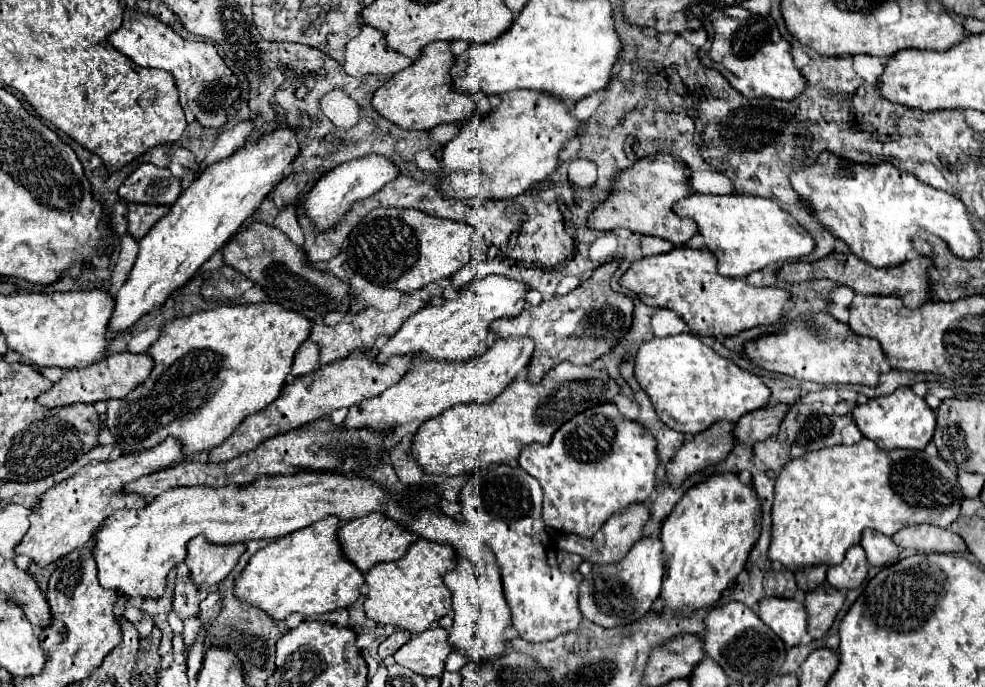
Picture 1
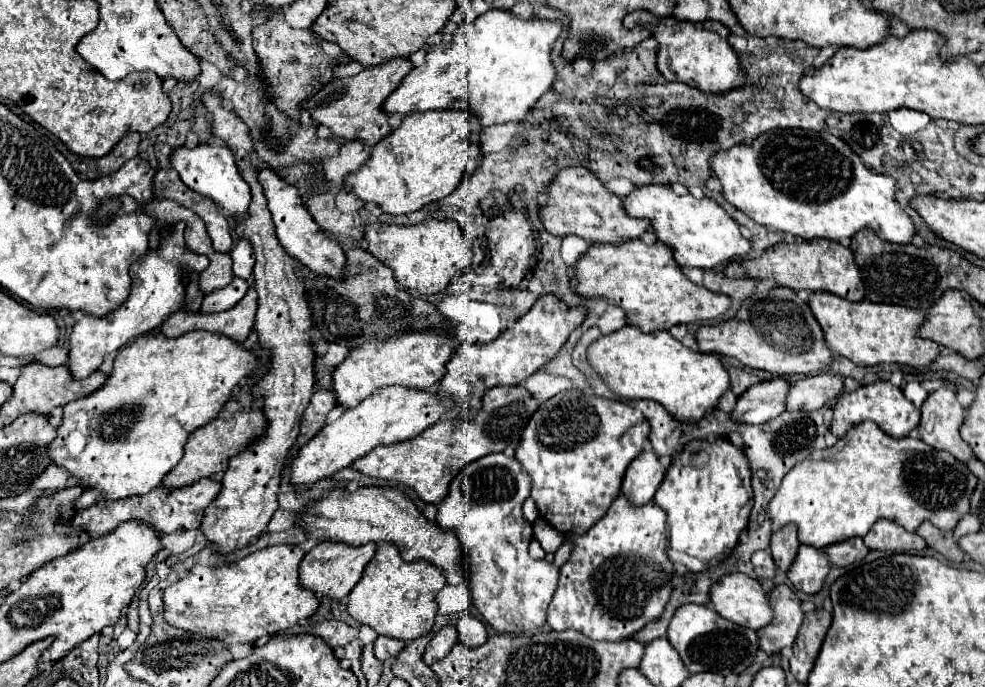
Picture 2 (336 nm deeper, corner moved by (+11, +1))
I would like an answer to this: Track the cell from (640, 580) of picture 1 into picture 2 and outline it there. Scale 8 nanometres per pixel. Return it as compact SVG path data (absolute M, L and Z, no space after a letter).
M619 493L609 511L585 535L565 533L567 539L573 543L573 549L567 563L559 569L561 571L559 587L549 605L547 623L551 625L551 629L557 631L575 629L595 641L597 639L621 641L633 637L647 623L659 619L673 591L673 563L665 553L667 549L665 519L667 519L665 511L653 501L645 503L645 507L633 507L627 495Z

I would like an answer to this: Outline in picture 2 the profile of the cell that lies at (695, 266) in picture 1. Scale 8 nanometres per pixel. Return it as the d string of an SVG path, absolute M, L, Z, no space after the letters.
M633 239L621 245L591 245L571 271L577 279L573 289L577 295L585 299L603 297L615 303L625 311L627 323L643 333L669 329L677 323L719 319L731 303L727 295L691 283L681 273L681 267L673 263L673 251L663 243L647 245L641 239Z

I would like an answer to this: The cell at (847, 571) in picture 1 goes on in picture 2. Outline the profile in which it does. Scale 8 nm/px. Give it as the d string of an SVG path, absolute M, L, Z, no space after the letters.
M801 545L793 565L787 571L787 579L793 583L793 587L797 591L813 595L821 589L821 585L829 573L829 567L831 565L827 561L827 555L821 549Z

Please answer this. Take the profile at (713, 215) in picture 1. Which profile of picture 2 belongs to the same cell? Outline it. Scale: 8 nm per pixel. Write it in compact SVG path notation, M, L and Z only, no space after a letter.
M643 185L625 195L623 203L625 213L631 217L645 217L651 221L657 239L673 249L673 259L681 267L711 269L751 251L749 239L741 237L739 233L739 225L709 197L695 199L689 193L677 195L669 185Z

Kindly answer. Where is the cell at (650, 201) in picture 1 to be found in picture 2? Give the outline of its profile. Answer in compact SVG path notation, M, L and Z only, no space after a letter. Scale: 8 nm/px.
M567 167L561 169L551 183L547 185L547 197L549 201L539 207L539 219L543 221L543 227L547 233L565 237L565 235L577 235L589 243L609 243L619 245L631 239L641 237L651 223L647 219L633 219L625 213L623 201L609 193L605 185L601 185L595 175L585 167Z

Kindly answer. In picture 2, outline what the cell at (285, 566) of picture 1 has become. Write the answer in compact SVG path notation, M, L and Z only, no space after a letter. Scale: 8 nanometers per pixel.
M275 545L261 551L255 551L239 561L233 563L221 563L213 567L193 565L189 573L179 579L177 583L169 585L163 591L163 603L165 611L163 617L171 627L201 633L207 639L217 639L227 645L231 643L251 643L263 635L275 635L279 631L285 631L293 627L299 619L305 619L315 613L319 607L319 601L315 593L303 589L299 585L299 563L303 559L303 551L295 545Z

